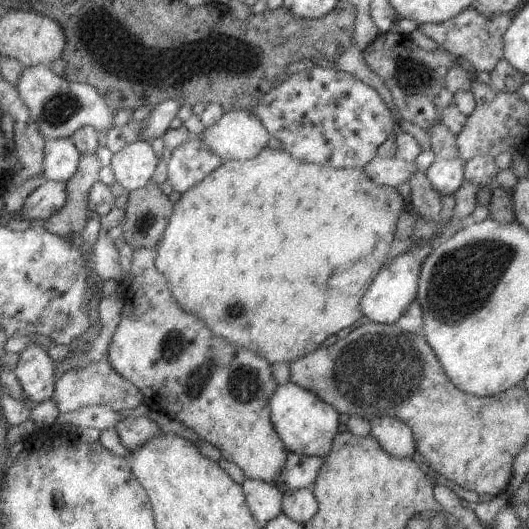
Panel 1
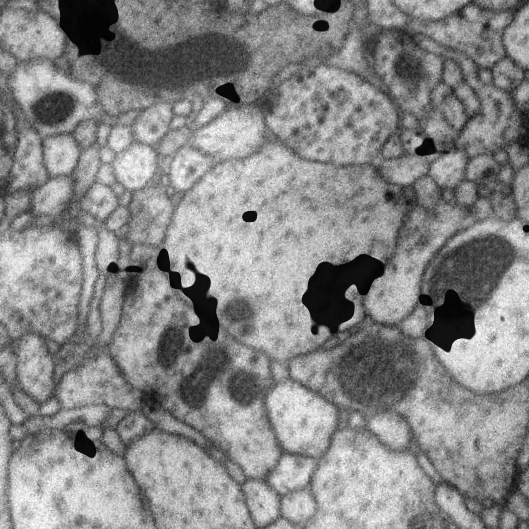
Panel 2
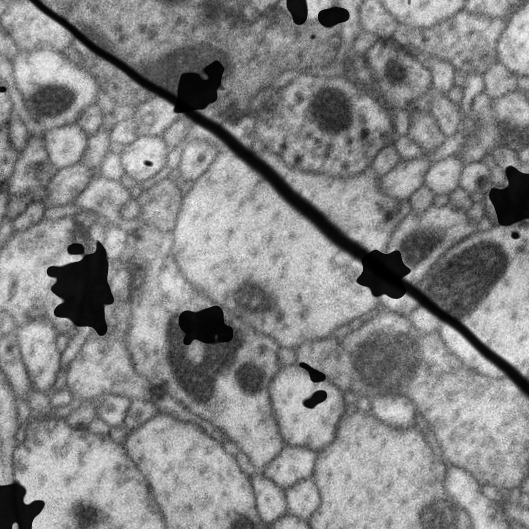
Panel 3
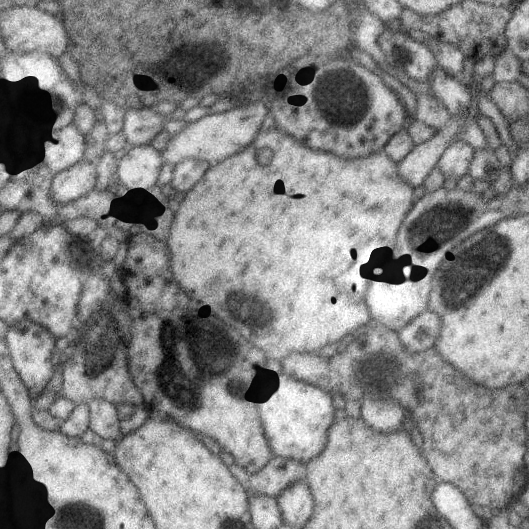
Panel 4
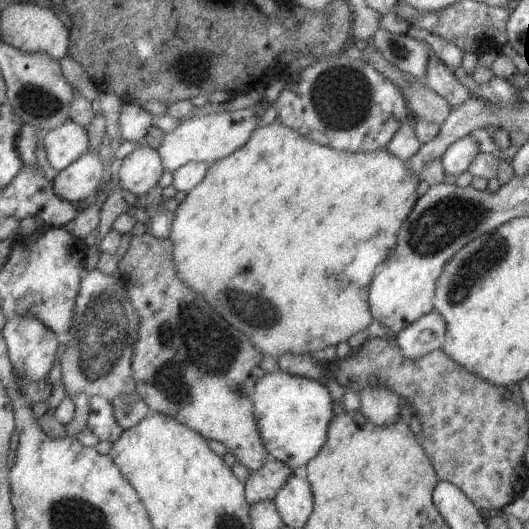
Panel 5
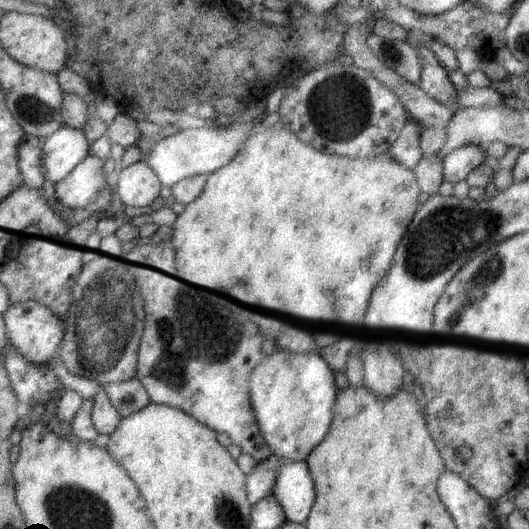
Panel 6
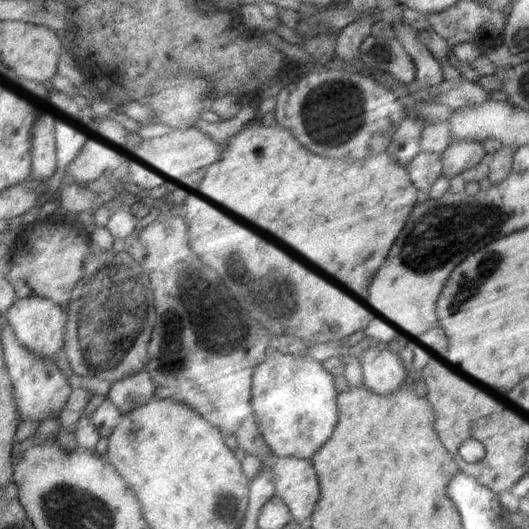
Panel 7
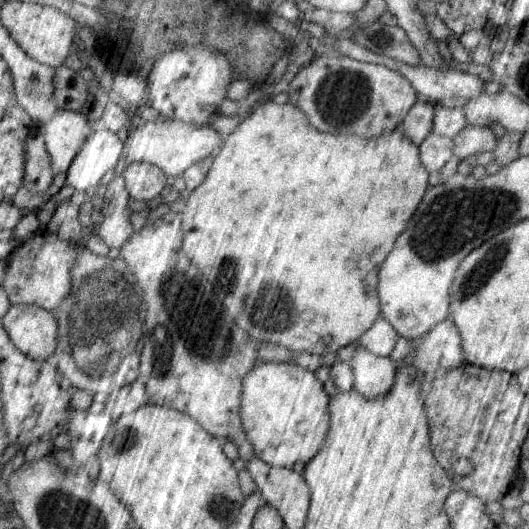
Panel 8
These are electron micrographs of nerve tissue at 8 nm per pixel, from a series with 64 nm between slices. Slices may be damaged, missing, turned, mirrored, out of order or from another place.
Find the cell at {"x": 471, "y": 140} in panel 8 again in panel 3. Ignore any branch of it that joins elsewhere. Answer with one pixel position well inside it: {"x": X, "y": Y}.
{"x": 443, "y": 177}

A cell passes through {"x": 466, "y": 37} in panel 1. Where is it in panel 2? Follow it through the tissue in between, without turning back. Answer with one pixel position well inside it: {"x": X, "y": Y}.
{"x": 477, "y": 33}

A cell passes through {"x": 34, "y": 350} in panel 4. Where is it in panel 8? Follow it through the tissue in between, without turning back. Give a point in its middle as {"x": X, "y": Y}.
{"x": 33, "y": 330}

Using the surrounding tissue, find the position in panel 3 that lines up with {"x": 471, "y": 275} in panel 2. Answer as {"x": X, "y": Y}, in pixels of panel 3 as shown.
{"x": 464, "y": 284}

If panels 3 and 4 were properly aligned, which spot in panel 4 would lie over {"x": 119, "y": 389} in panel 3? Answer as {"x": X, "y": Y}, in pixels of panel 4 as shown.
{"x": 112, "y": 399}

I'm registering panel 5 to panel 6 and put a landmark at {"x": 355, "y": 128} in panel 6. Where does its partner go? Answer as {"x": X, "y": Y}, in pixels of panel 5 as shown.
{"x": 357, "y": 118}

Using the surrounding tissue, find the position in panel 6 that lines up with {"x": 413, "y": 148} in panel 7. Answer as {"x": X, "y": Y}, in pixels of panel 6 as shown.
{"x": 419, "y": 146}

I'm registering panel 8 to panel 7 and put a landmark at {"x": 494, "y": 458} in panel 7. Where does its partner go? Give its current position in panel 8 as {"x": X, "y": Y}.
{"x": 484, "y": 474}

